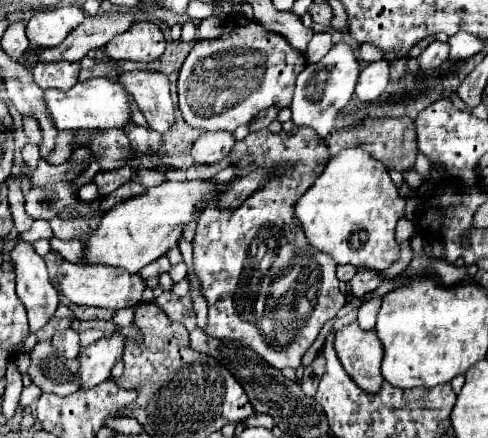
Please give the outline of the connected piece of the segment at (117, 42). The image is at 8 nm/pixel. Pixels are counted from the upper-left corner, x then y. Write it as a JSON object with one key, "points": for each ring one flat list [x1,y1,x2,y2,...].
{"points":[[140,21,126,33,116,35,108,45,106,53,112,59,126,61,156,61,166,47,166,39,158,25,150,21]]}

